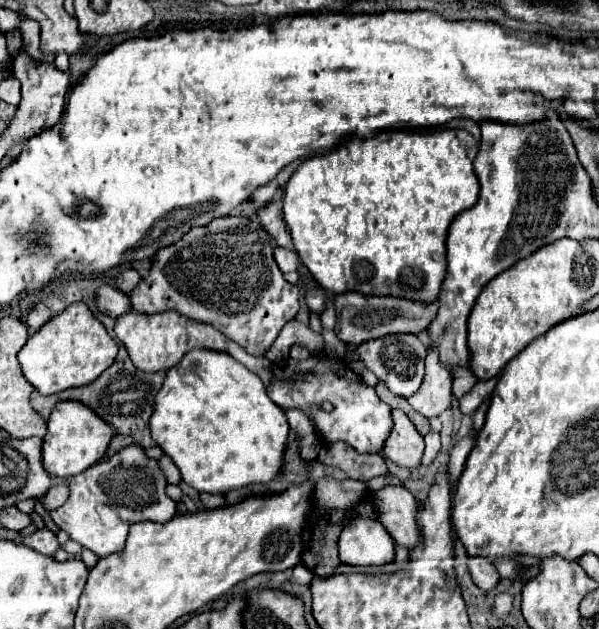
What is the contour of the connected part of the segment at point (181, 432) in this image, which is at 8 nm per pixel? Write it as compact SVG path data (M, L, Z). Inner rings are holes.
M192 349L166 375L162 389L156 395L156 409L150 417L154 441L180 469L182 479L198 493L226 495L228 491L248 485L266 485L274 481L284 465L290 425L284 411L268 397L264 383L242 363L226 353L210 349Z

